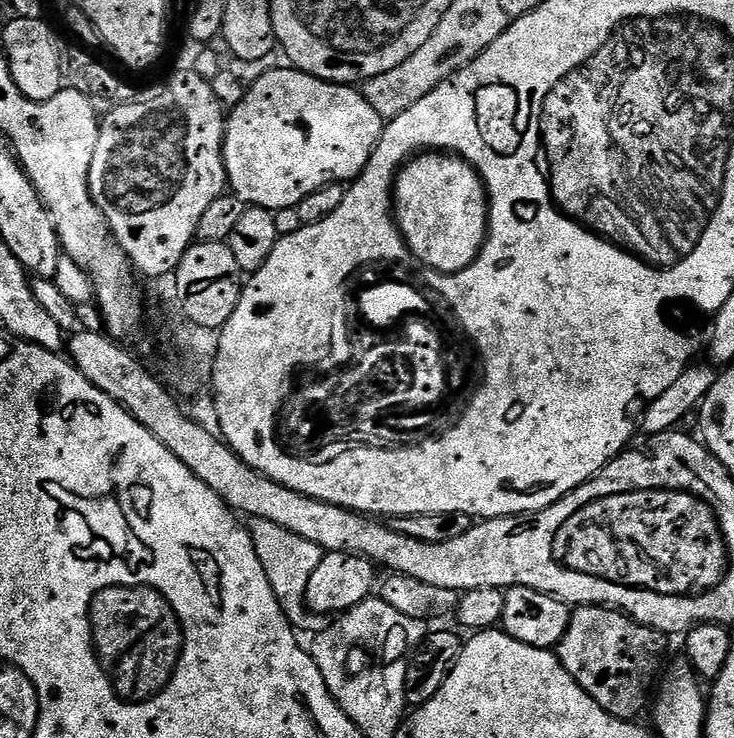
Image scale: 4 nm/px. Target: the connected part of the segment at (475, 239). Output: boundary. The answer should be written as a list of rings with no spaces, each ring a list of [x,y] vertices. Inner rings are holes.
[[[439,150],[412,157],[396,173],[394,185],[396,225],[418,259],[436,271],[451,274],[473,264],[488,235],[488,191],[480,173],[455,154]]]

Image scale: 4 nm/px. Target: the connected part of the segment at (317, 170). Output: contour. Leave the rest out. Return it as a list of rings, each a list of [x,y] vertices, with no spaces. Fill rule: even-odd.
[[[291,66],[283,67],[264,72],[252,85],[249,83],[242,102],[231,109],[226,120],[224,165],[228,182],[231,191],[253,208],[295,208],[314,190],[355,180],[370,162],[386,123],[366,102],[363,91],[347,84],[331,84]]]

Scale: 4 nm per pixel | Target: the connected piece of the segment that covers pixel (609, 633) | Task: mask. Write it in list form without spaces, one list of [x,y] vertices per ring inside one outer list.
[[[585,604],[572,612],[566,634],[558,645],[558,655],[564,669],[579,682],[582,690],[586,690],[586,694],[590,694],[590,698],[594,698],[594,702],[598,702],[598,706],[602,706],[614,718],[635,721],[636,715],[647,704],[649,707],[650,693],[661,671],[660,659],[664,656],[664,640],[665,637],[661,633],[648,628],[645,624],[639,624],[637,620],[625,616],[617,609],[598,604]]]

